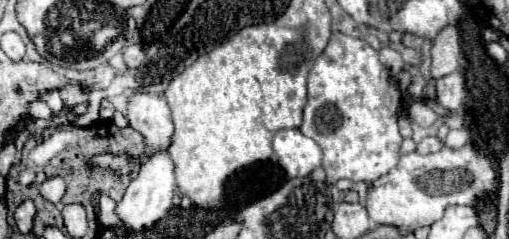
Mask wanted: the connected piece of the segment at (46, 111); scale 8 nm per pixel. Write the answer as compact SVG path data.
M43 101L31 103L31 105L29 105L29 113L31 113L31 117L35 117L35 119L47 119L47 121L51 121L53 115L55 115L55 113L49 109L49 105L43 103Z

